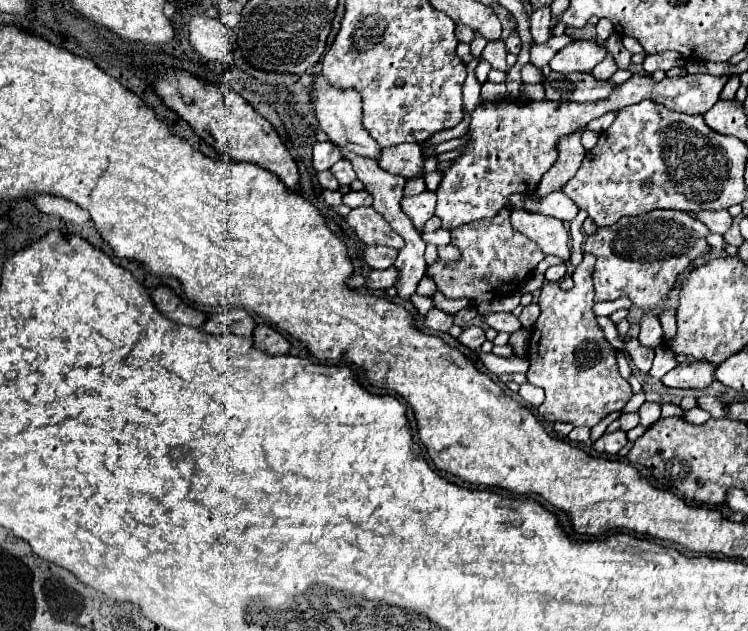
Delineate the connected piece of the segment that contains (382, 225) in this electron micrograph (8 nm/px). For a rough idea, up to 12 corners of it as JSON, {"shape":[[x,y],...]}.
{"shape":[[354,208],[346,222],[372,246],[404,240],[374,208]]}

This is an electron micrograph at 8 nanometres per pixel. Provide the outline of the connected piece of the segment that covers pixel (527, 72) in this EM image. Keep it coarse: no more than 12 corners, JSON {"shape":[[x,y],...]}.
{"shape":[[534,64],[520,70],[524,84],[538,84],[542,74]]}

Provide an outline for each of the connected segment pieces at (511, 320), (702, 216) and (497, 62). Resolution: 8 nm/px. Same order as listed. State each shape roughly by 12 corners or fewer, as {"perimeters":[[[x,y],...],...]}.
{"perimeters":[[[506,312],[484,314],[496,332],[522,330],[520,320]],[[728,210],[696,212],[716,234],[726,234],[732,226]],[[502,40],[489,41],[482,58],[492,68],[507,71]]]}

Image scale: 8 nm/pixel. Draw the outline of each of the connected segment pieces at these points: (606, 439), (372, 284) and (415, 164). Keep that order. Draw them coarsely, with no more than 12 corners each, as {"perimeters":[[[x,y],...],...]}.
{"perimeters":[[[624,430],[604,434],[594,442],[596,452],[618,454],[628,442]],[[372,270],[368,288],[388,290],[396,284],[398,272],[388,270]],[[418,144],[382,150],[380,168],[416,178],[424,174]]]}

